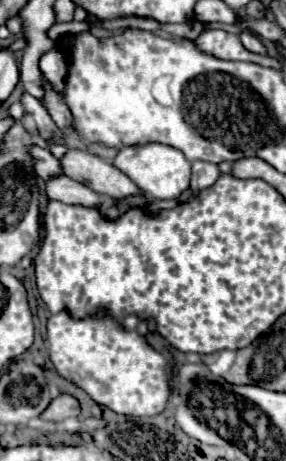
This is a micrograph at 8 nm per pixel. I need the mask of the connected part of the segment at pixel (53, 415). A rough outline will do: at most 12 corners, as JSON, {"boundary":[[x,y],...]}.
{"boundary":[[62,394],[40,414],[48,422],[62,422],[80,414],[78,400]]}

